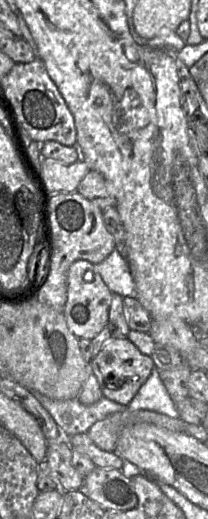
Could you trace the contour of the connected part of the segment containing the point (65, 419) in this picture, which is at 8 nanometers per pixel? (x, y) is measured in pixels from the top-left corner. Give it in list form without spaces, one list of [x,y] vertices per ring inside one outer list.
[[[37,391],[31,392],[55,420],[65,438],[88,433],[96,422],[127,408],[104,396],[94,404],[84,405],[78,398],[54,400]]]

